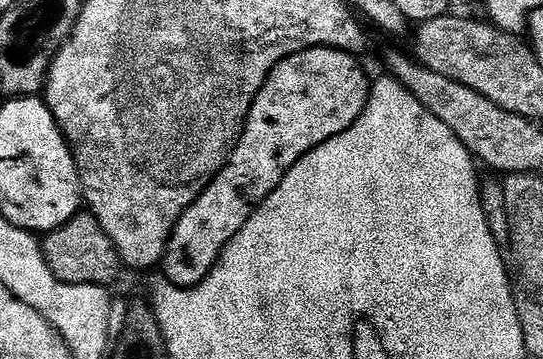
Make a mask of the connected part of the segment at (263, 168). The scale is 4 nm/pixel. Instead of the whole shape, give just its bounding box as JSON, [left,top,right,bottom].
[164,49,371,289]

